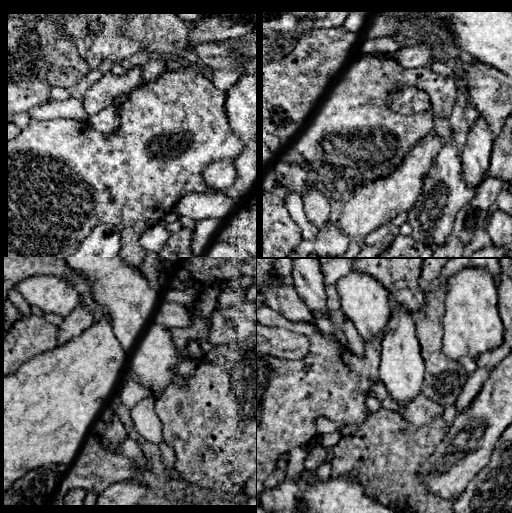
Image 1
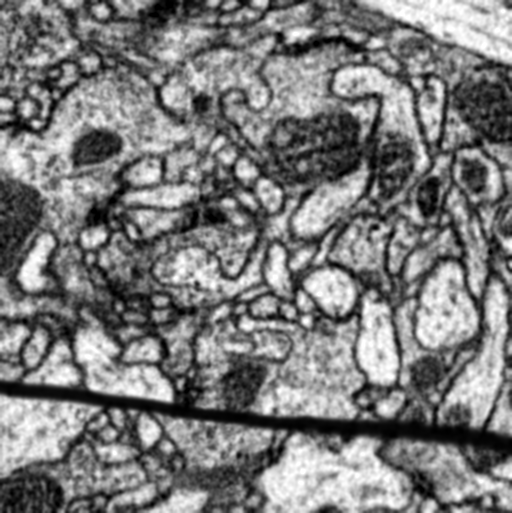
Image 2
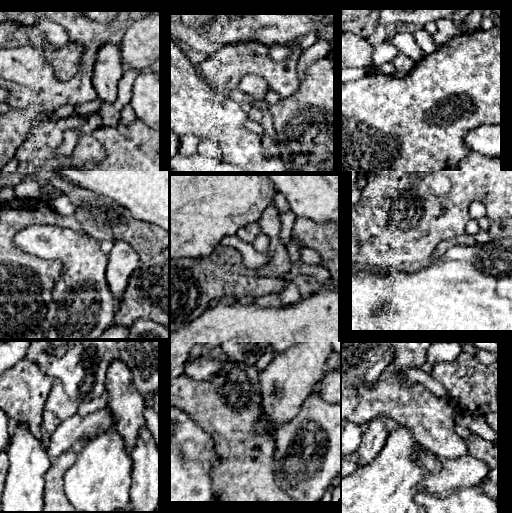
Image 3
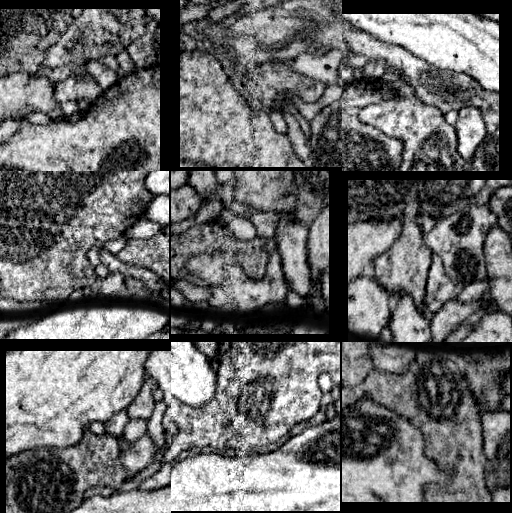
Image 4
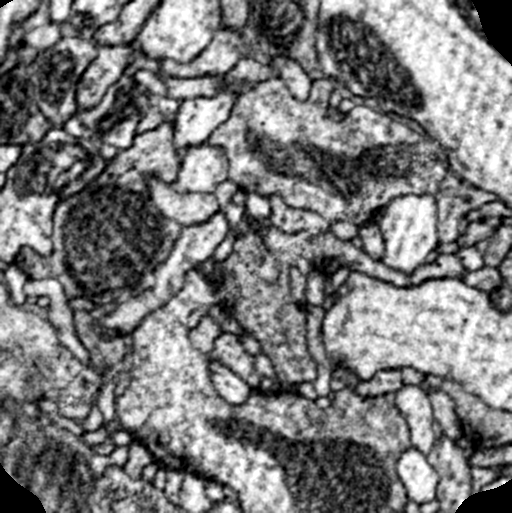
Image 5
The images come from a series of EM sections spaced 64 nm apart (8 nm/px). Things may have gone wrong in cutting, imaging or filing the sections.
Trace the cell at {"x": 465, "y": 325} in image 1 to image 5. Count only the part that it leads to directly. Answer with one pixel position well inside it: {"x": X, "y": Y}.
{"x": 181, "y": 24}

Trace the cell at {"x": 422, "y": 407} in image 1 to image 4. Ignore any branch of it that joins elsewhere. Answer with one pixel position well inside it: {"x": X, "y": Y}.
{"x": 395, "y": 358}

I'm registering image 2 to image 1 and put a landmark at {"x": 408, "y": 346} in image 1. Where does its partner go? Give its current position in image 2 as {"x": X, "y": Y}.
{"x": 384, "y": 341}

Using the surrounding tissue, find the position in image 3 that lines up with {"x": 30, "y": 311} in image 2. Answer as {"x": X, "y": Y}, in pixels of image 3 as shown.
{"x": 367, "y": 416}

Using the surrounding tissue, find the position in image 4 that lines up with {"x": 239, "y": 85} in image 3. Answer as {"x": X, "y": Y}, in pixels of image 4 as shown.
{"x": 273, "y": 103}

